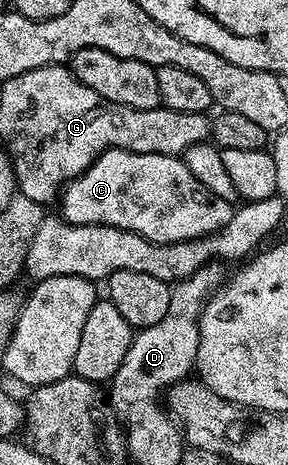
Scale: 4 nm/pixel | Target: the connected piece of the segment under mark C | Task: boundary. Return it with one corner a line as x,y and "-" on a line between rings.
107,150
63,187
59,213
70,224
113,226
134,232
151,242
185,242
213,234
229,223
234,206
214,196
179,157

